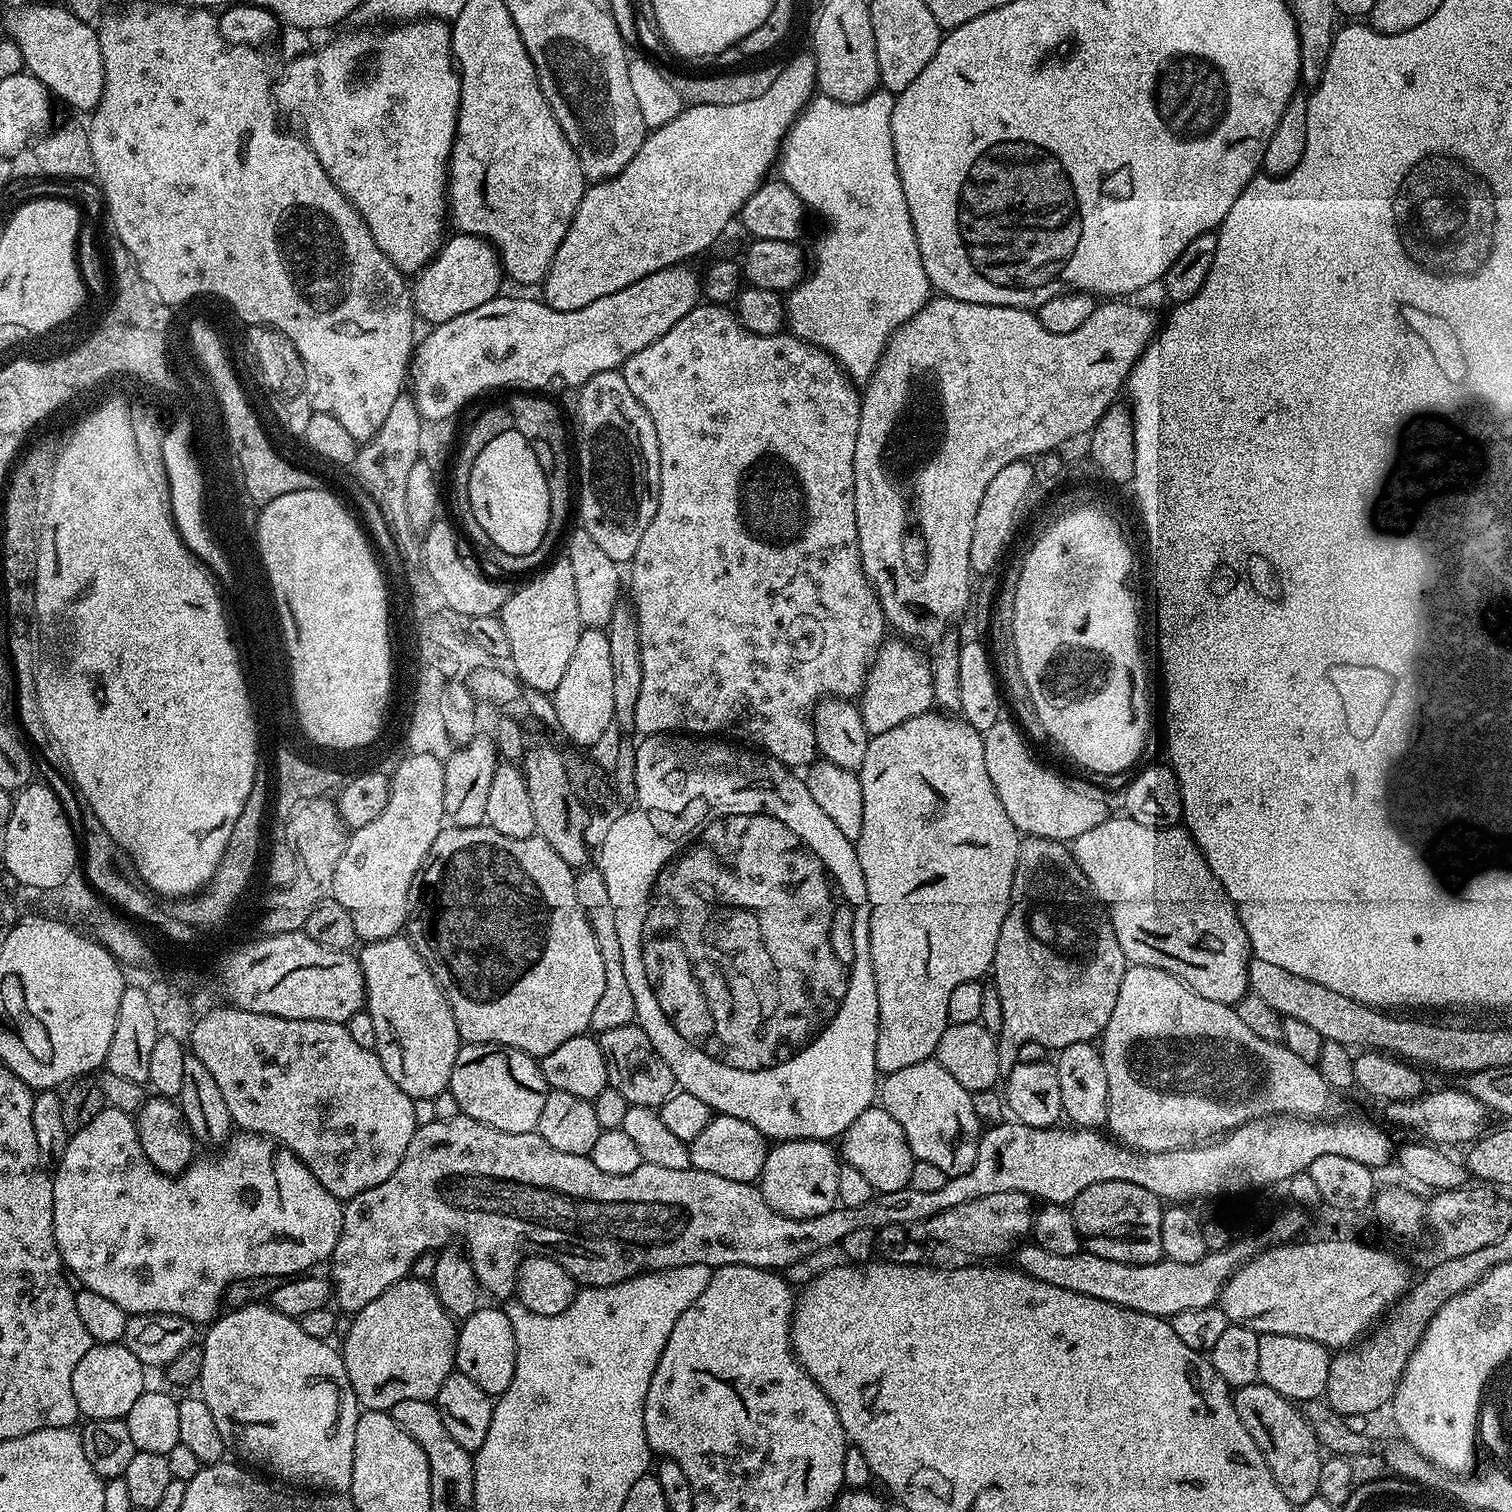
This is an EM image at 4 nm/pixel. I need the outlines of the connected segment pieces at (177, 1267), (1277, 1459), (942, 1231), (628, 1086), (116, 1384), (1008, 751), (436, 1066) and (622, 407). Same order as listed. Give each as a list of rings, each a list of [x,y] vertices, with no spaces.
[[[104,1107],[98,1118],[94,1118],[94,1122],[86,1122],[86,1126],[71,1133],[66,1154],[62,1154],[62,1158],[55,1165],[56,1172],[54,1171],[52,1176],[54,1238],[65,1269],[69,1273],[76,1272],[84,1288],[94,1290],[94,1294],[102,1294],[102,1298],[110,1298],[110,1302],[122,1306],[122,1310],[131,1315],[178,1314],[197,1326],[204,1326],[215,1320],[221,1311],[224,1292],[230,1282],[257,1276],[288,1278],[293,1274],[304,1274],[315,1269],[312,1267],[322,1263],[323,1260],[325,1263],[331,1257],[340,1237],[344,1217],[341,1201],[328,1193],[326,1186],[322,1186],[322,1182],[318,1182],[318,1178],[310,1174],[307,1166],[290,1149],[267,1136],[260,1135],[259,1132],[237,1131],[223,1145],[222,1151],[224,1156],[218,1157],[217,1160],[193,1159],[191,1166],[179,1175],[160,1172],[144,1156],[136,1133],[135,1119],[129,1113],[117,1108]]]
[[[1259,1382],[1235,1389],[1232,1401],[1238,1410],[1238,1418],[1242,1418],[1242,1426],[1250,1430],[1250,1438],[1254,1438],[1258,1450],[1262,1450],[1266,1466],[1270,1466],[1270,1474],[1274,1474],[1274,1482],[1278,1482],[1278,1490],[1286,1494],[1293,1506],[1310,1502],[1310,1498],[1320,1491],[1318,1474],[1322,1447],[1301,1409],[1282,1394],[1270,1390],[1270,1386]]]
[[[1006,1190],[986,1194],[986,1198],[967,1200],[962,1202],[962,1206],[947,1208],[945,1212],[939,1212],[928,1220],[911,1225],[910,1231],[915,1240],[949,1244],[954,1251],[965,1252],[968,1256],[1000,1256],[1003,1252],[1011,1253],[1018,1242],[1031,1233],[1033,1215],[1033,1197],[1024,1192]]]
[[[633,1022],[626,1026],[614,1026],[614,1030],[599,1033],[602,1058],[606,1058],[606,1074],[610,1087],[618,1090],[622,1098],[626,1098],[629,1106],[637,1104],[647,1108],[659,1109],[666,1098],[670,1098],[677,1091],[678,1085],[670,1066],[662,1062],[662,1054],[654,1050],[650,1038],[640,1025]]]
[[[122,1342],[115,1344],[93,1343],[86,1354],[82,1354],[82,1362],[74,1366],[74,1402],[78,1402],[78,1410],[85,1421],[114,1418],[123,1420],[130,1414],[134,1402],[146,1389],[144,1383],[146,1366]]]
[[[1008,718],[994,722],[994,726],[990,726],[990,730],[982,735],[990,782],[994,782],[994,790],[1010,822],[1014,822],[1014,826],[1024,836],[1071,842],[1108,819],[1109,793],[1099,783],[1083,784],[1080,780],[1063,780],[1058,773],[1043,768],[1032,757],[1023,734]]]
[[[407,935],[391,936],[385,940],[370,940],[363,947],[364,949],[358,952],[358,959],[364,975],[366,1011],[374,1022],[376,1057],[382,1062],[386,1074],[394,1078],[398,1090],[402,1090],[413,1100],[418,1098],[431,1100],[432,1097],[448,1091],[450,1074],[454,1070],[458,1050],[462,1047],[458,1026],[454,1022],[454,1014],[450,1010],[448,999],[444,997],[440,984]]]
[[[619,371],[594,374],[578,389],[576,420],[580,423],[580,476],[578,472],[579,523],[621,566],[638,550],[638,541],[654,510],[660,493],[660,451],[658,434],[650,414],[630,394],[626,378]]]

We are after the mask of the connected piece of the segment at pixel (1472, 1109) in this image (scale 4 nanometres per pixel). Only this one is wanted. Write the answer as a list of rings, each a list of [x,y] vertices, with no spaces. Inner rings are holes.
[[[1459,1087],[1456,1088],[1444,1088],[1441,1092],[1428,1090],[1416,1100],[1394,1101],[1385,1107],[1384,1116],[1394,1127],[1405,1128],[1406,1131],[1416,1135],[1413,1137],[1429,1144],[1437,1146],[1471,1145],[1489,1131],[1490,1113],[1486,1105],[1478,1102],[1478,1098],[1474,1098],[1469,1092],[1463,1091]]]

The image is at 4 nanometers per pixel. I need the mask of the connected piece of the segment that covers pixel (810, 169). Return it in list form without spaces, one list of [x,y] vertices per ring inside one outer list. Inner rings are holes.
[[[877,90],[864,100],[858,103],[842,103],[836,99],[830,99],[829,96],[820,94],[813,97],[805,105],[804,110],[796,117],[795,123],[790,127],[788,134],[781,145],[781,153],[778,157],[778,174],[784,183],[786,183],[803,203],[812,211],[816,210],[820,215],[828,219],[829,226],[824,237],[816,244],[816,269],[809,271],[804,279],[791,289],[786,296],[786,324],[790,329],[791,335],[799,336],[800,339],[812,344],[816,348],[821,348],[823,352],[829,352],[840,367],[852,377],[856,382],[867,382],[871,380],[876,367],[880,365],[882,354],[888,345],[888,339],[901,328],[918,310],[922,310],[933,295],[934,289],[931,282],[928,281],[928,275],[922,264],[918,242],[914,230],[907,223],[900,224],[900,220],[895,215],[907,209],[905,204],[905,194],[902,191],[900,175],[897,173],[897,160],[894,156],[893,148],[893,130],[892,116],[893,106],[895,104],[895,95],[883,90]],[[860,224],[868,232],[860,232]],[[883,228],[896,228],[887,236],[886,233],[880,232]]]

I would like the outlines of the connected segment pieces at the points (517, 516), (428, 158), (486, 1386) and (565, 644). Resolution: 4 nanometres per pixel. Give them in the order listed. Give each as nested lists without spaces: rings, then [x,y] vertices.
[[[515,428],[499,434],[498,438],[486,443],[473,460],[470,469],[469,502],[473,516],[477,518],[482,530],[490,536],[498,550],[510,555],[526,555],[537,549],[546,534],[547,524],[550,522],[550,493],[546,486],[546,474],[542,474],[540,459],[534,454],[530,442]]]
[[[421,18],[411,22],[400,22],[389,32],[384,32],[376,40],[376,69],[372,76],[365,78],[361,84],[351,84],[352,63],[364,52],[364,40],[360,36],[348,36],[345,40],[336,40],[333,44],[325,46],[321,52],[309,50],[302,56],[297,56],[291,61],[292,64],[284,72],[281,80],[277,79],[274,84],[274,99],[279,115],[285,121],[293,124],[293,129],[302,133],[303,139],[307,140],[309,146],[314,150],[322,170],[342,190],[344,197],[356,207],[356,213],[366,222],[374,242],[378,242],[378,250],[394,262],[399,272],[405,274],[419,273],[431,262],[437,252],[440,251],[445,239],[444,224],[446,228],[446,213],[448,211],[448,155],[452,152],[452,139],[456,136],[456,118],[460,109],[460,74],[452,58],[452,29],[445,21],[435,18]]]
[[[500,1306],[477,1308],[474,1314],[470,1314],[459,1325],[456,1334],[455,1371],[466,1374],[470,1382],[482,1386],[487,1396],[499,1398],[506,1390],[506,1386],[510,1386],[510,1378],[514,1378],[515,1369],[516,1339],[514,1326],[510,1326],[510,1318]]]
[[[564,554],[554,560],[543,570],[537,571],[532,576],[533,580],[526,581],[517,592],[515,589],[498,613],[506,630],[506,638],[510,638],[510,656],[518,666],[520,684],[525,689],[533,688],[545,694],[555,692],[558,682],[562,682],[566,665],[578,647],[582,627],[570,562]]]

